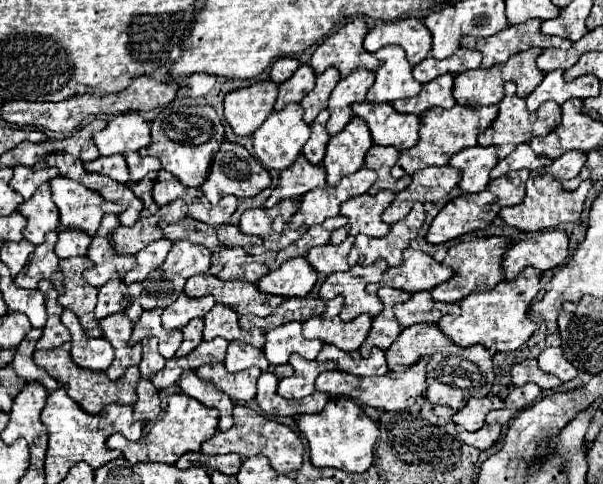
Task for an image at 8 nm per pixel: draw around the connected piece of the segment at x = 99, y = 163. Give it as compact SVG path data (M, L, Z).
M112 154L112 156L100 156L92 162L84 162L84 168L88 172L96 172L96 174L104 174L116 182L128 184L130 182L130 174L128 174L128 166L122 154Z

